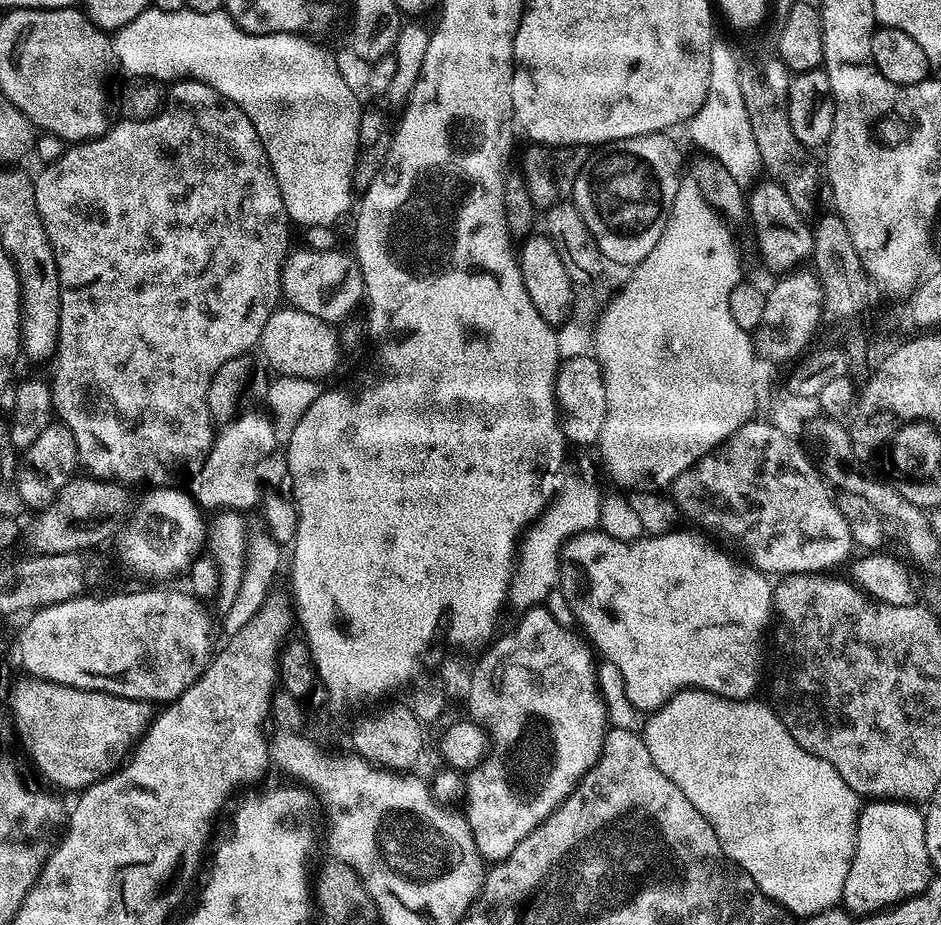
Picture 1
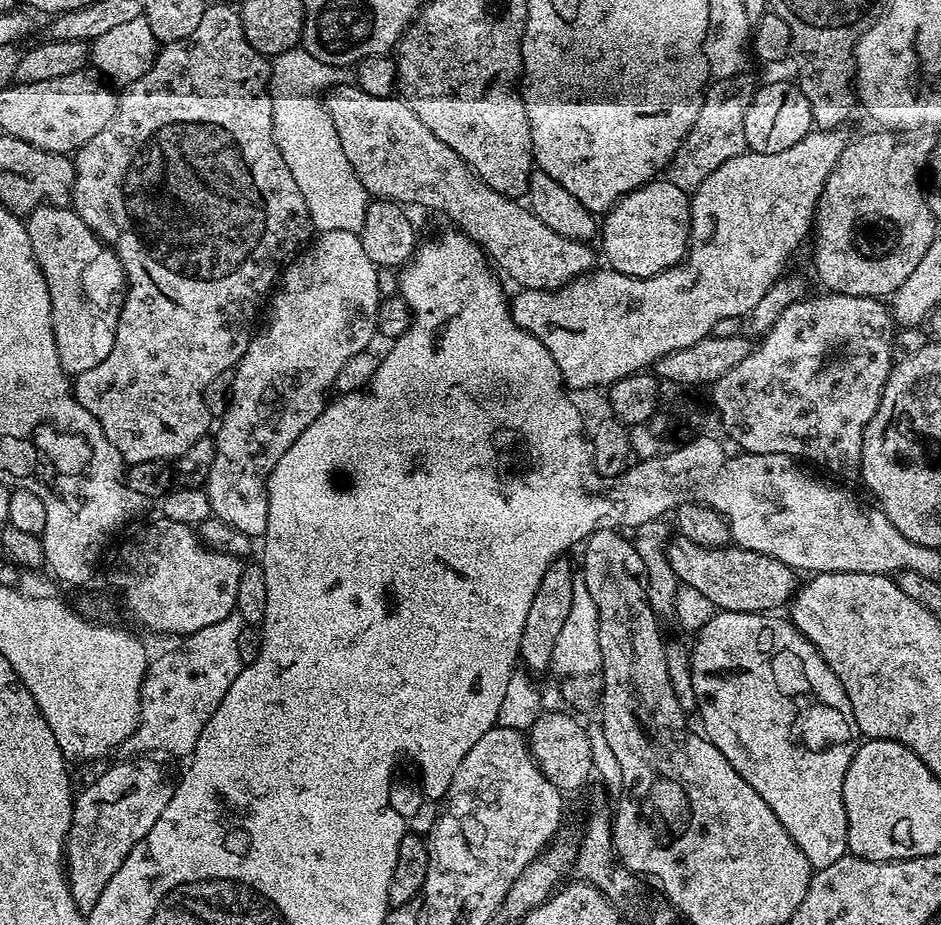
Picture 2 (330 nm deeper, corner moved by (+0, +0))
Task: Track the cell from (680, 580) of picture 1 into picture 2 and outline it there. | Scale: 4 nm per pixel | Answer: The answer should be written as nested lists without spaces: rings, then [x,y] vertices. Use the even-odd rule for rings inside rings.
[[[717,611],[703,626],[699,632],[695,633],[693,643],[690,648],[690,663],[692,665],[692,681],[694,682],[694,694],[700,712],[700,720],[704,723],[702,727],[703,735],[708,737],[708,741],[722,753],[726,762],[758,790],[762,802],[774,810],[778,822],[794,838],[794,842],[806,854],[806,858],[812,863],[813,869],[819,870],[838,862],[848,852],[848,823],[846,822],[846,810],[842,802],[842,782],[846,778],[846,770],[854,758],[858,741],[861,739],[860,728],[854,718],[854,710],[850,706],[850,698],[846,698],[846,690],[842,682],[830,670],[830,666],[824,663],[822,654],[797,628],[787,619],[784,620],[780,614],[765,614],[763,612],[722,612]]]

